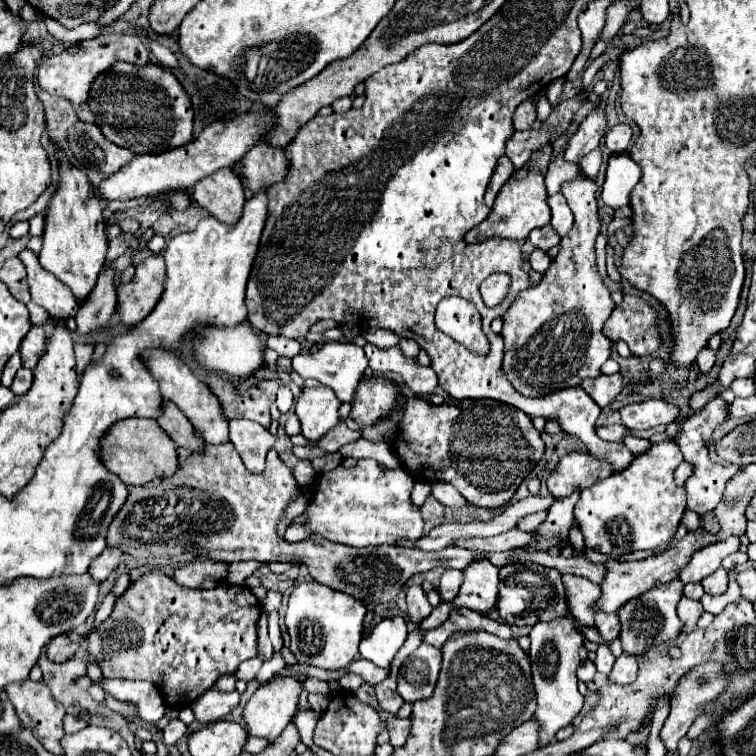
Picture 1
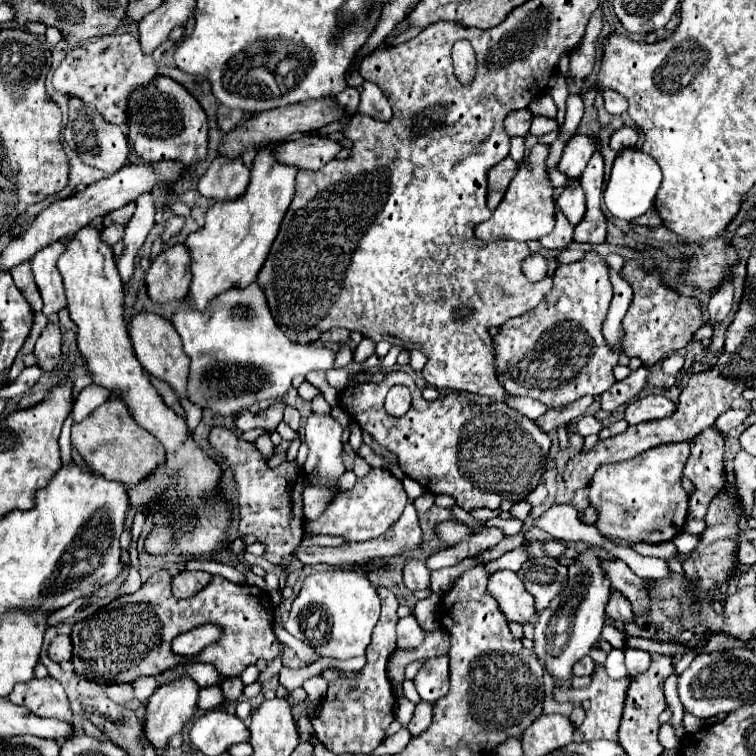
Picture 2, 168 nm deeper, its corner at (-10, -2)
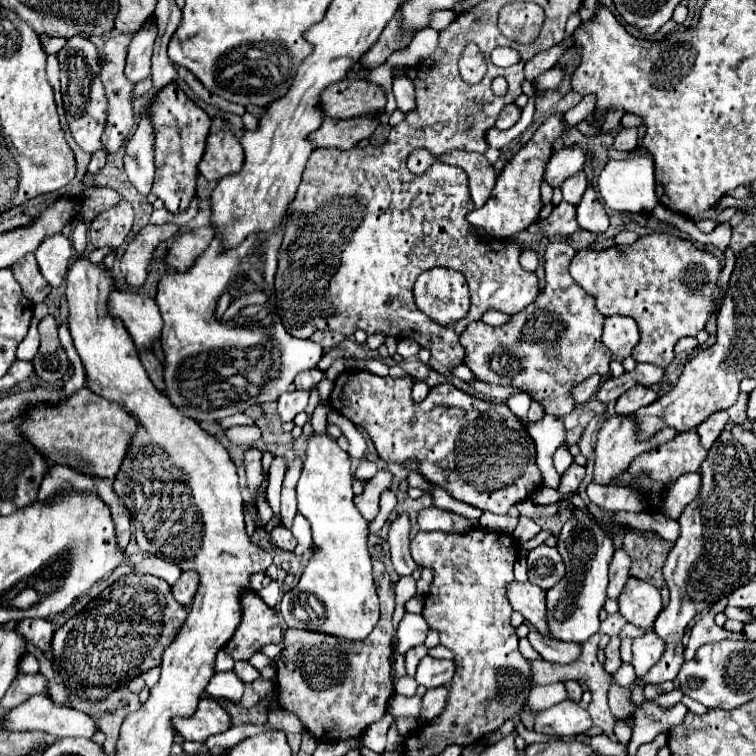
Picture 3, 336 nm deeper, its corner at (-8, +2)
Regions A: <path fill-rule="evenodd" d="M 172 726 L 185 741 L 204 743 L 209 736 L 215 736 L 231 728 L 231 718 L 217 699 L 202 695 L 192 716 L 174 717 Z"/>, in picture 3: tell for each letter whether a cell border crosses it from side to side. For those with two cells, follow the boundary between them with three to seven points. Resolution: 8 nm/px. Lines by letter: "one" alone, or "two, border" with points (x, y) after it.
A: one

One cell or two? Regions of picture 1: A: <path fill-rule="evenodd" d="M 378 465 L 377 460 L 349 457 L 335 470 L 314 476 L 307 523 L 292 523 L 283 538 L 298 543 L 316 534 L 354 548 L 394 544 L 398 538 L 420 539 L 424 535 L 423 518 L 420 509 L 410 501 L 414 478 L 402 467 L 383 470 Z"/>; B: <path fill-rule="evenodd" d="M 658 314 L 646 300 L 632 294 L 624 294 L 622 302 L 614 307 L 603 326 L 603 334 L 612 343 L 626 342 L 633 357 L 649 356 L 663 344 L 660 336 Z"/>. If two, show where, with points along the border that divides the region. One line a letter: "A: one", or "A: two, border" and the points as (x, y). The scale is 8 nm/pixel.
A: one
B: one

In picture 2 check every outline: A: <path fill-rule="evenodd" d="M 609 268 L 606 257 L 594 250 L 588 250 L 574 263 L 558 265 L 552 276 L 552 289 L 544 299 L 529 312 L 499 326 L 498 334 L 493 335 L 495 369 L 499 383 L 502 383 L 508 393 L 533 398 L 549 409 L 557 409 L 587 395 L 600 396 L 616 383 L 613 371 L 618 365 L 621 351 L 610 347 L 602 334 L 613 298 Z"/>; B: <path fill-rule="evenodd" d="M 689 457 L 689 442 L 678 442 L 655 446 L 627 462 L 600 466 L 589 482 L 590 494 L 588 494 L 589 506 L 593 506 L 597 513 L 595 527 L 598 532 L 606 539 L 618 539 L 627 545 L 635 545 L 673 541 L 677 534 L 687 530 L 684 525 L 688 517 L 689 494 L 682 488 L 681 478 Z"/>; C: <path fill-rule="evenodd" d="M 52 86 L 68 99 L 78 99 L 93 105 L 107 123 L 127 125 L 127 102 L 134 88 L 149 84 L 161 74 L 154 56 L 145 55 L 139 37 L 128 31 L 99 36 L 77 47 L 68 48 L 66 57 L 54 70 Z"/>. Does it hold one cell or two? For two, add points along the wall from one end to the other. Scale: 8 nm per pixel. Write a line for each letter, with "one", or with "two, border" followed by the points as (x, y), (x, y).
A: one
B: one
C: one

